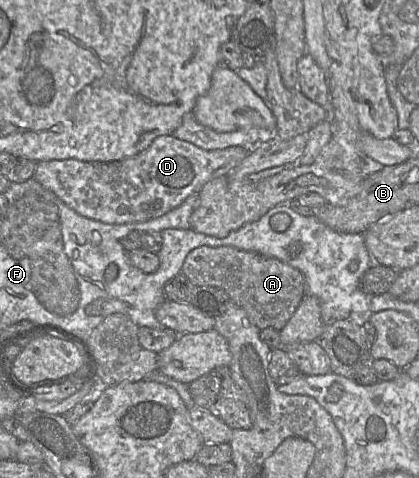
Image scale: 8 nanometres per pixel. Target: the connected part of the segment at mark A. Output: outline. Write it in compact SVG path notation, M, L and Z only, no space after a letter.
M231 246L193 249L185 258L181 274L197 287L213 286L224 290L260 330L283 329L306 295L306 280L298 269L276 258Z

